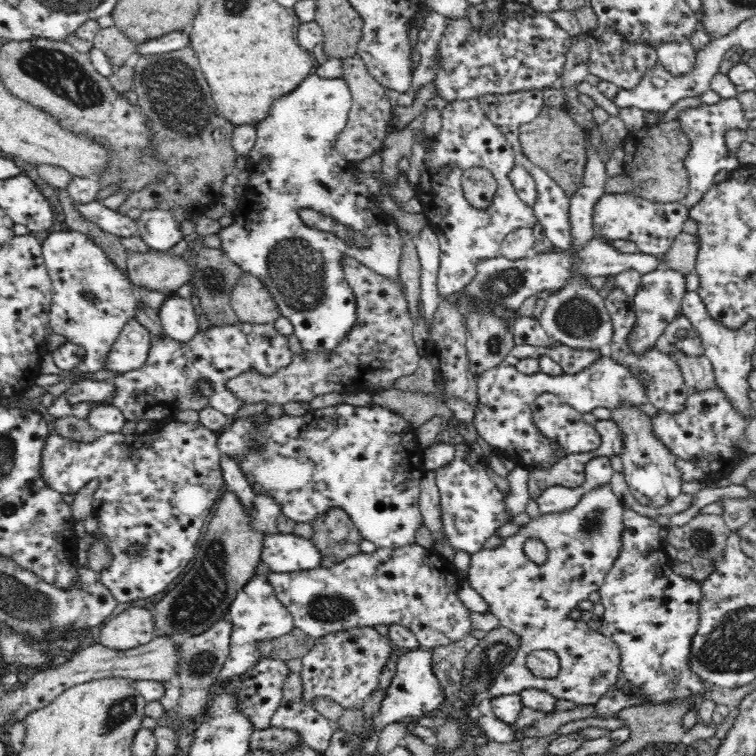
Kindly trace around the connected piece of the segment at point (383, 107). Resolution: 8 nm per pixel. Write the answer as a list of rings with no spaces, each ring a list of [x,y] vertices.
[[[358,54],[342,60],[342,78],[350,88],[351,108],[348,112],[347,124],[335,141],[335,148],[344,159],[355,164],[357,161],[378,154],[383,148],[386,135],[396,131],[388,132],[386,129],[392,118],[393,108],[386,97],[386,90],[370,75],[366,64]]]

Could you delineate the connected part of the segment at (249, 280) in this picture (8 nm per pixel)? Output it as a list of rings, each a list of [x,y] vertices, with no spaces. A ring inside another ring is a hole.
[[[247,272],[237,280],[230,295],[230,304],[243,323],[275,322],[281,315],[262,280]]]

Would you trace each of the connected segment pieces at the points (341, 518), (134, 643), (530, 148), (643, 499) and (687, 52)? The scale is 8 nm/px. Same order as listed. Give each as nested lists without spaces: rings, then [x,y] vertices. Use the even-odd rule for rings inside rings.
[[[342,508],[331,510],[310,524],[314,535],[310,539],[321,553],[322,568],[335,567],[350,556],[361,553],[360,532]]]
[[[130,606],[99,628],[100,644],[119,651],[148,644],[156,630],[152,618],[150,610]]]
[[[543,105],[540,114],[532,122],[520,126],[518,134],[526,157],[546,171],[564,189],[566,195],[571,197],[584,178],[585,162],[588,157],[586,148],[589,147],[588,130],[570,116],[564,105],[559,107]]]
[[[620,404],[610,408],[612,420],[620,428],[622,436],[623,475],[636,503],[646,507],[660,507],[670,504],[682,494],[682,473],[677,469],[674,455],[654,436],[651,417],[641,413],[633,404]]]
[[[687,42],[660,44],[655,50],[659,62],[662,63],[662,67],[675,76],[678,76],[678,74],[688,74],[696,66],[695,56],[697,52]]]

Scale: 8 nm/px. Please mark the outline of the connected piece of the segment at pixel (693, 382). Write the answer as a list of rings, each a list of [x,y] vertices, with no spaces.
[[[674,350],[672,358],[682,371],[686,386],[692,391],[703,391],[716,385],[714,367],[706,355],[688,356]]]

